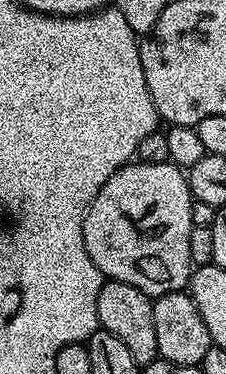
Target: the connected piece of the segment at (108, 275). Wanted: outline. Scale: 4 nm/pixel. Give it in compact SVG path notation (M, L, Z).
M131 161L125 167L120 168L112 177L108 177L108 181L100 189L100 193L96 193L96 197L90 202L90 208L86 210L84 225L82 226L84 229L84 245L88 249L88 257L92 257L96 269L100 269L100 273L106 279L124 281L124 285L136 285L136 289L140 289L145 295L157 297L159 295L167 295L173 291L181 291L190 282L192 264L188 253L188 237L190 236L190 231L195 227L192 221L194 200L190 197L190 186L186 180L187 172L183 168L176 167L169 161L163 161L163 163L138 162Z

